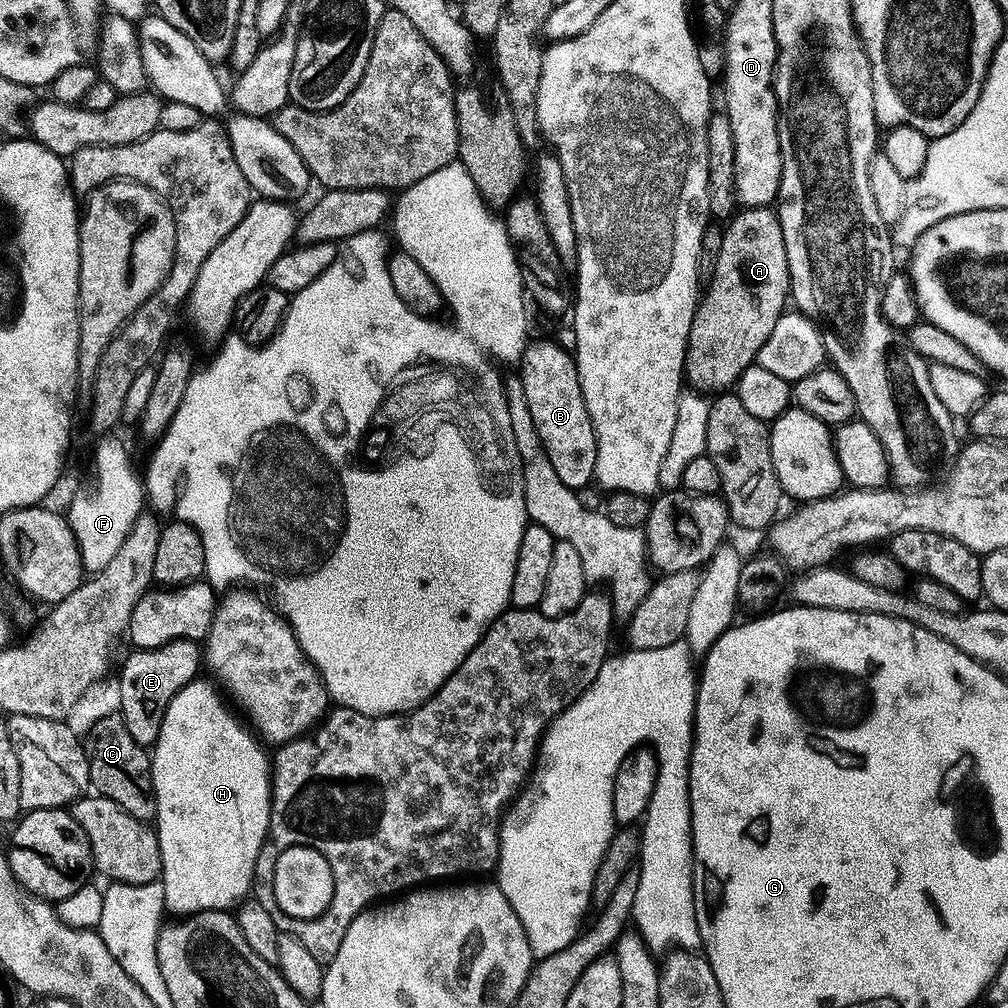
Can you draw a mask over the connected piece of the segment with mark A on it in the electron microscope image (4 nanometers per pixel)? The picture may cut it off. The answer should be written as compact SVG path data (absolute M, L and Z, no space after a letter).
M744 208L737 211L725 228L728 229L724 232L724 241L716 256L716 273L712 276L712 285L709 288L707 285L703 293L688 339L686 380L700 394L724 394L737 387L746 370L757 363L759 352L766 346L774 328L786 313L792 295L790 262L779 215L772 208Z

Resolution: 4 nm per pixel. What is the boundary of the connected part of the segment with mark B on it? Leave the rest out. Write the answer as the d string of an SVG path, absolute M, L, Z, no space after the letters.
M540 340L537 344L536 341L529 343L522 362L524 397L526 402L530 402L534 426L538 426L538 434L558 478L573 490L591 485L596 479L598 442L590 410L586 410L586 398L582 394L582 382L573 353L548 340Z

